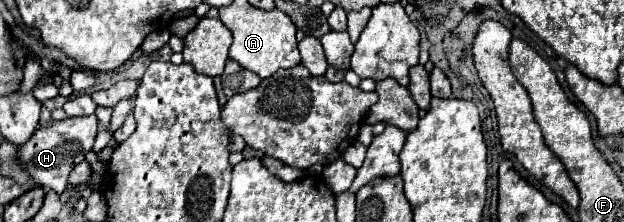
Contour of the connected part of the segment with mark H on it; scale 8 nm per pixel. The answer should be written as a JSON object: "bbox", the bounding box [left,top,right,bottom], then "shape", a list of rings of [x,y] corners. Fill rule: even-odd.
{"bbox":[17,118,97,192],"shape":[[[65,118],[65,120],[51,120],[47,126],[39,126],[37,132],[27,140],[25,146],[17,148],[17,162],[23,172],[39,186],[63,192],[67,187],[67,176],[71,174],[71,166],[85,160],[85,154],[93,148],[97,134],[97,118]]]}

